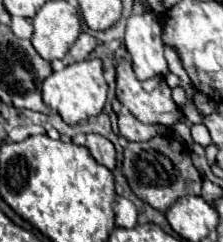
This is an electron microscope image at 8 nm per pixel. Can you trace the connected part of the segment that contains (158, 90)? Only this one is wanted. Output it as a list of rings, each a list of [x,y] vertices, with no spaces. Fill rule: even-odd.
[[[131,59],[117,61],[117,99],[141,123],[157,123],[171,127],[179,121],[179,107],[171,99],[171,89],[165,79],[139,81],[133,75]]]

